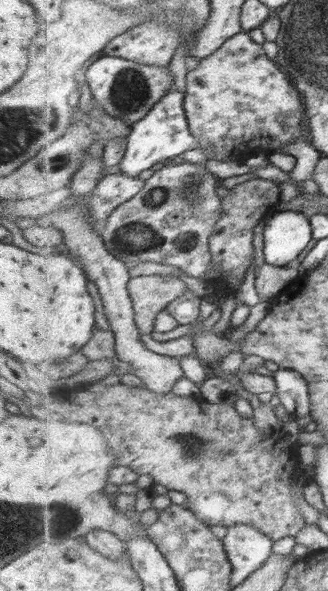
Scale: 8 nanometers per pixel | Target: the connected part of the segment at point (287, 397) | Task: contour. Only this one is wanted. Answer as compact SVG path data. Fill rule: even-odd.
M280 368L274 372L277 397L294 417L312 416L309 381L298 371Z

